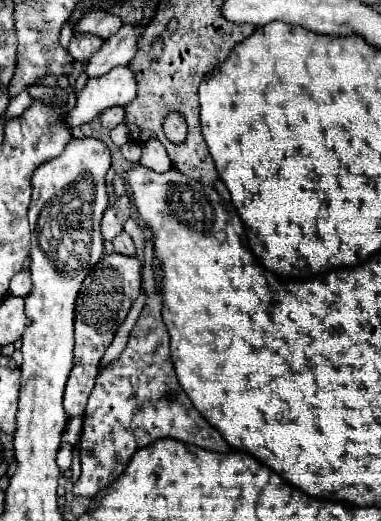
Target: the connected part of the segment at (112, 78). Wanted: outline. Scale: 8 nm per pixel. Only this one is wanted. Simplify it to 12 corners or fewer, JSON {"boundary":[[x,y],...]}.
{"boundary":[[130,67],[92,77],[76,93],[70,129],[136,97]]}

